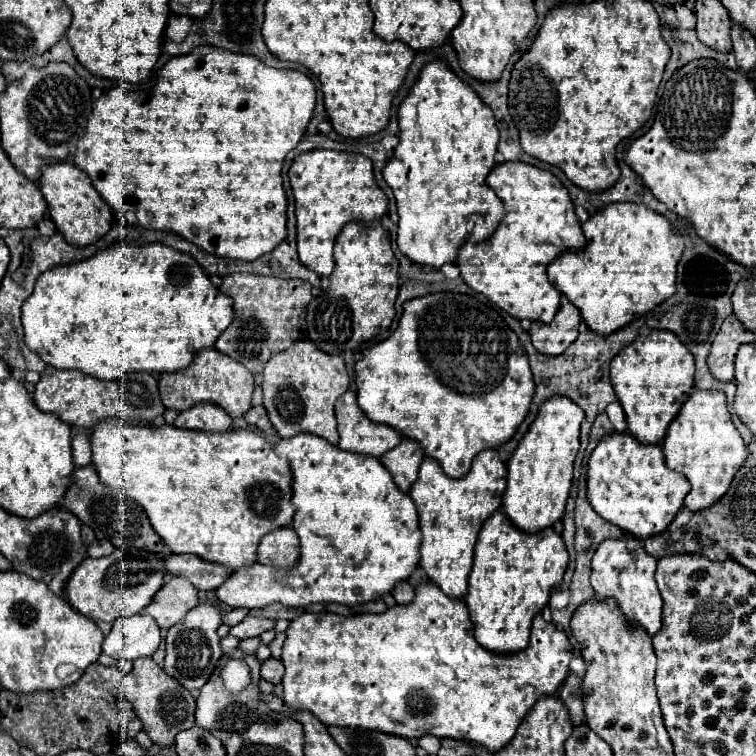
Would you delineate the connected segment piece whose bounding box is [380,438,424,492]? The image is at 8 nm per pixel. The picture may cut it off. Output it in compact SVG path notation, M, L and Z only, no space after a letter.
M404 438L394 452L386 452L386 456L380 458L380 462L386 466L386 470L392 474L396 486L402 492L408 492L412 484L418 478L418 468L424 460L424 452L418 442Z

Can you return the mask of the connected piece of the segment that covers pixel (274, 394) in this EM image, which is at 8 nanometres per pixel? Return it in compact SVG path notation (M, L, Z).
M310 340L296 342L286 352L272 356L262 372L264 406L278 434L290 438L300 432L308 432L334 446L338 446L334 404L342 392L348 390L348 384L350 376L342 356L326 356L324 352L318 352Z

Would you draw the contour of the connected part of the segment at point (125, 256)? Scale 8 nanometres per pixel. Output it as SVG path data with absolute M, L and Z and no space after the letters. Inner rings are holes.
M114 244L92 260L52 268L38 278L34 292L22 306L24 340L32 352L52 368L74 368L100 380L118 380L128 372L180 372L180 368L188 368L202 348L214 346L232 320L230 296L220 294L212 286L192 256L162 248L162 244Z

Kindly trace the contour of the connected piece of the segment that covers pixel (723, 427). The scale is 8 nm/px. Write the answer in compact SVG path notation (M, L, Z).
M696 390L690 394L676 420L670 424L662 450L666 456L666 466L674 472L682 472L692 484L692 490L684 500L684 506L692 512L700 512L716 504L726 494L736 472L748 458L746 444L732 424L726 396L718 390Z

